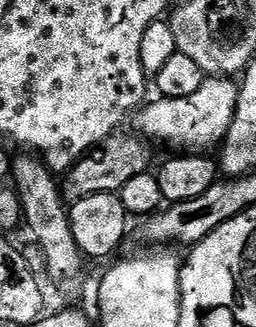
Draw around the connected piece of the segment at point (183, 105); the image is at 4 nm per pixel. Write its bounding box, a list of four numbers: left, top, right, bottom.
[138,77,238,153]

